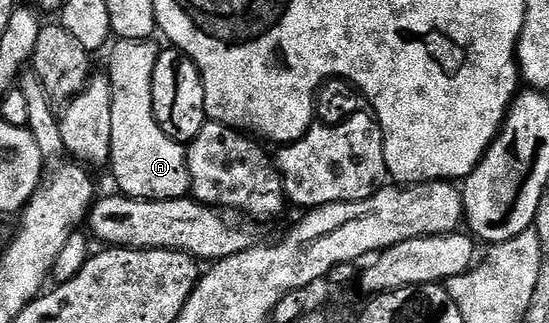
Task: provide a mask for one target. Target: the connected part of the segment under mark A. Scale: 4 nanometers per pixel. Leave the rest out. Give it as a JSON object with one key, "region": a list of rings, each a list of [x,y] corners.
{"region":[[[116,40],[110,46],[111,90],[113,91],[113,147],[109,172],[119,184],[118,192],[124,197],[136,197],[142,201],[164,201],[188,196],[191,188],[191,176],[187,170],[187,150],[180,142],[169,139],[153,115],[153,67],[161,52],[158,40],[121,41]]]}

